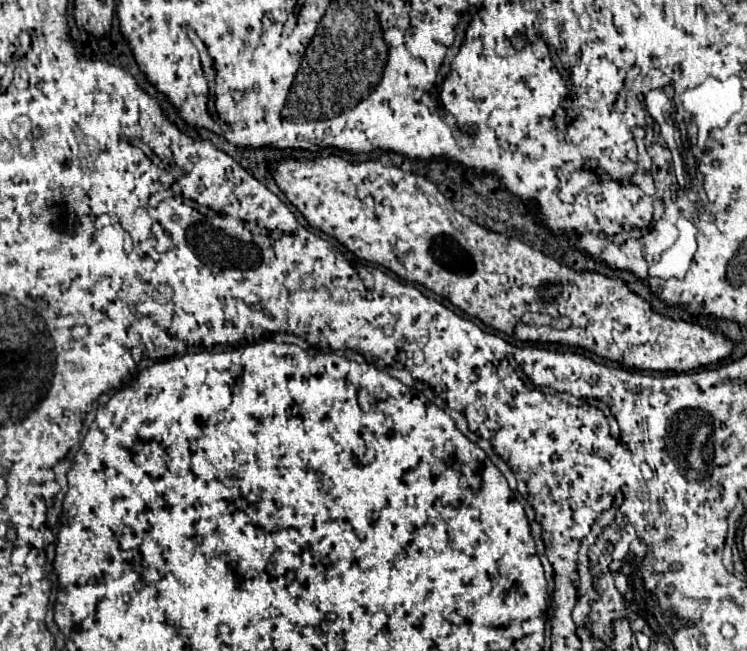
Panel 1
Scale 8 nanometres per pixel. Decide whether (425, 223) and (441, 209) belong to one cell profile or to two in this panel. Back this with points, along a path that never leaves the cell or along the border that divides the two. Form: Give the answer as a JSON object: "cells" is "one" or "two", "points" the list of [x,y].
{"cells":"one","points":[[425,218]]}

